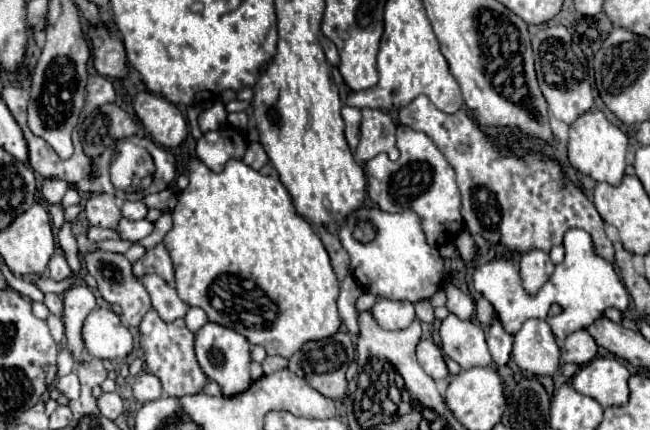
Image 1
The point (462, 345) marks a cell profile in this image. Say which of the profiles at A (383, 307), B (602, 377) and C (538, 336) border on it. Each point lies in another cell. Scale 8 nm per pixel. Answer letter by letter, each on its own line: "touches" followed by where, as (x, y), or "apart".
A: apart
B: apart
C: apart

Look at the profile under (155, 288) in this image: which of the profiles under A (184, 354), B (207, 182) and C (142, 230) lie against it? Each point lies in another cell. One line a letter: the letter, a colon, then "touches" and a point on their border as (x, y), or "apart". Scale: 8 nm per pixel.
A: touches (162, 318)
B: touches (179, 296)
C: apart

